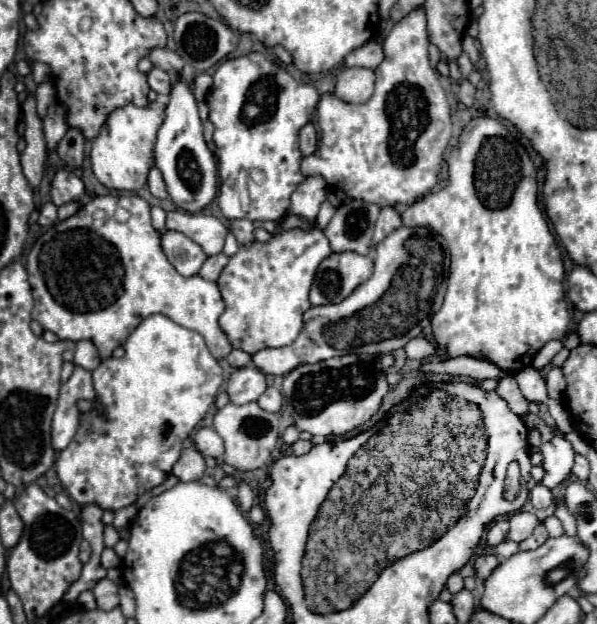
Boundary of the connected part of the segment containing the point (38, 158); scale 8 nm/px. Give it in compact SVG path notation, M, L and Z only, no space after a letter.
M29 94L21 108L23 108L23 120L27 124L27 130L25 130L27 148L21 154L21 166L23 166L23 174L29 180L29 184L33 188L37 188L43 178L43 164L47 158L47 146L45 146L45 138L43 138L41 120L35 112L35 96Z

